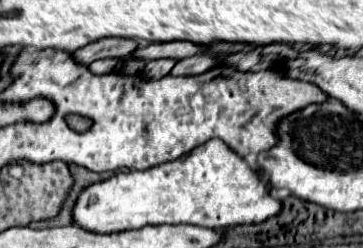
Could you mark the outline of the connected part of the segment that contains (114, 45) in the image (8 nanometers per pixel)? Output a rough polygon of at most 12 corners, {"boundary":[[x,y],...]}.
{"boundary":[[124,38],[98,40],[72,58],[92,64],[100,58],[126,58],[140,44]]}

